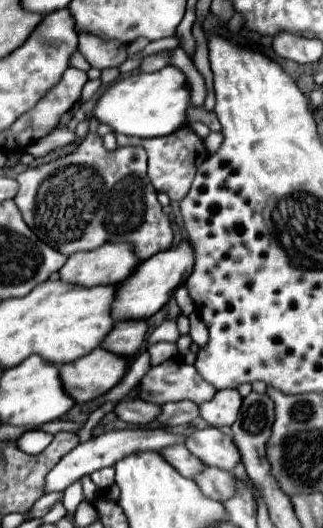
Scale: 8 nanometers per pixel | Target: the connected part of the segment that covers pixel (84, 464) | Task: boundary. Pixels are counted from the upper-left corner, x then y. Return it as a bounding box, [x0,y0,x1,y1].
[45,430,185,494]

